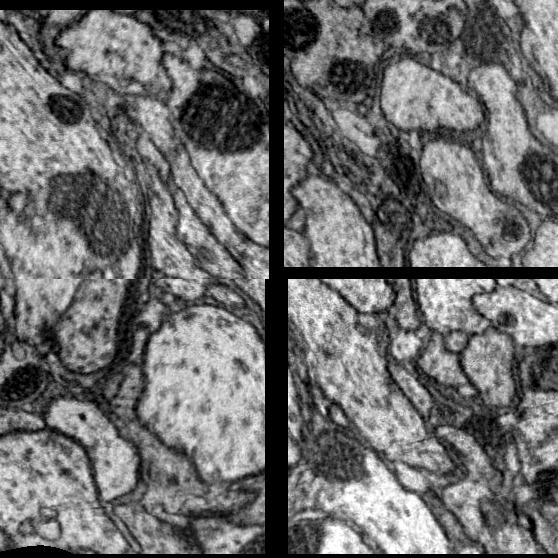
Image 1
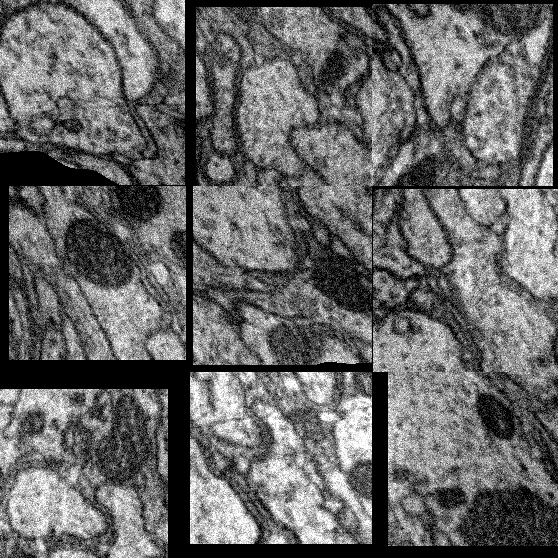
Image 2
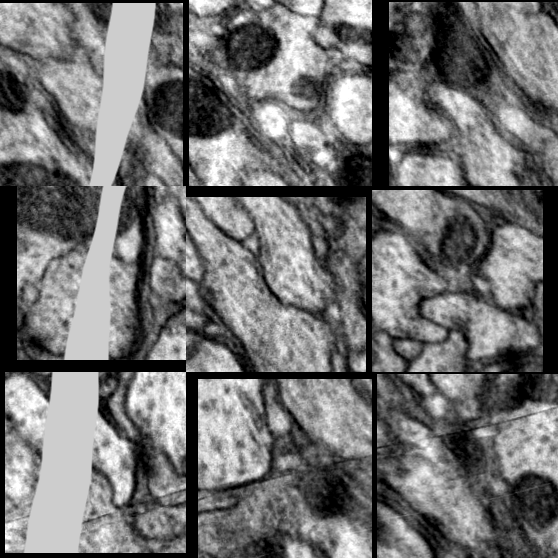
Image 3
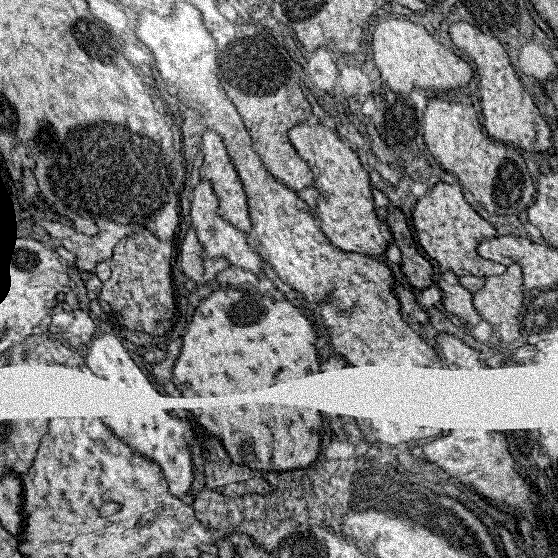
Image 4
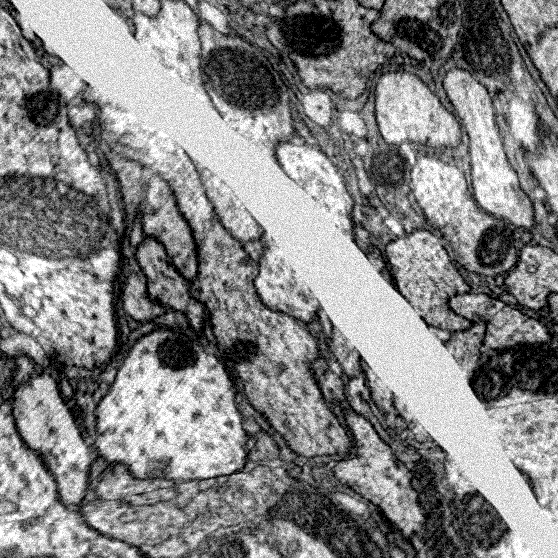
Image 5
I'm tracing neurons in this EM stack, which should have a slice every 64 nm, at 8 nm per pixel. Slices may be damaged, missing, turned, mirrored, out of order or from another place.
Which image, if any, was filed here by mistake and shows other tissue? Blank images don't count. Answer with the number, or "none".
none

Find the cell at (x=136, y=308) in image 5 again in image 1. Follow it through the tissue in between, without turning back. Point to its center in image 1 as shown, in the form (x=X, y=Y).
(x=188, y=287)

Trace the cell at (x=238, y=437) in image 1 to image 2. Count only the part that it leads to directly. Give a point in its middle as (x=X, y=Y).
(x=223, y=194)

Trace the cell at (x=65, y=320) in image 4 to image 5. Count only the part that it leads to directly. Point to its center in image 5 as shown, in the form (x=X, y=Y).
(x=24, y=366)

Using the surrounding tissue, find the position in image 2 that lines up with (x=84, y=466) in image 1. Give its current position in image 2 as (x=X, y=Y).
(x=105, y=60)

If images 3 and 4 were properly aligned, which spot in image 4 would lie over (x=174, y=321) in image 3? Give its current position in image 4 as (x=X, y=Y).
(x=206, y=305)

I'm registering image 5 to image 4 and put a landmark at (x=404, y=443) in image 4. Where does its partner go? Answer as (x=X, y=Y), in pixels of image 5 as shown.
(x=324, y=461)

